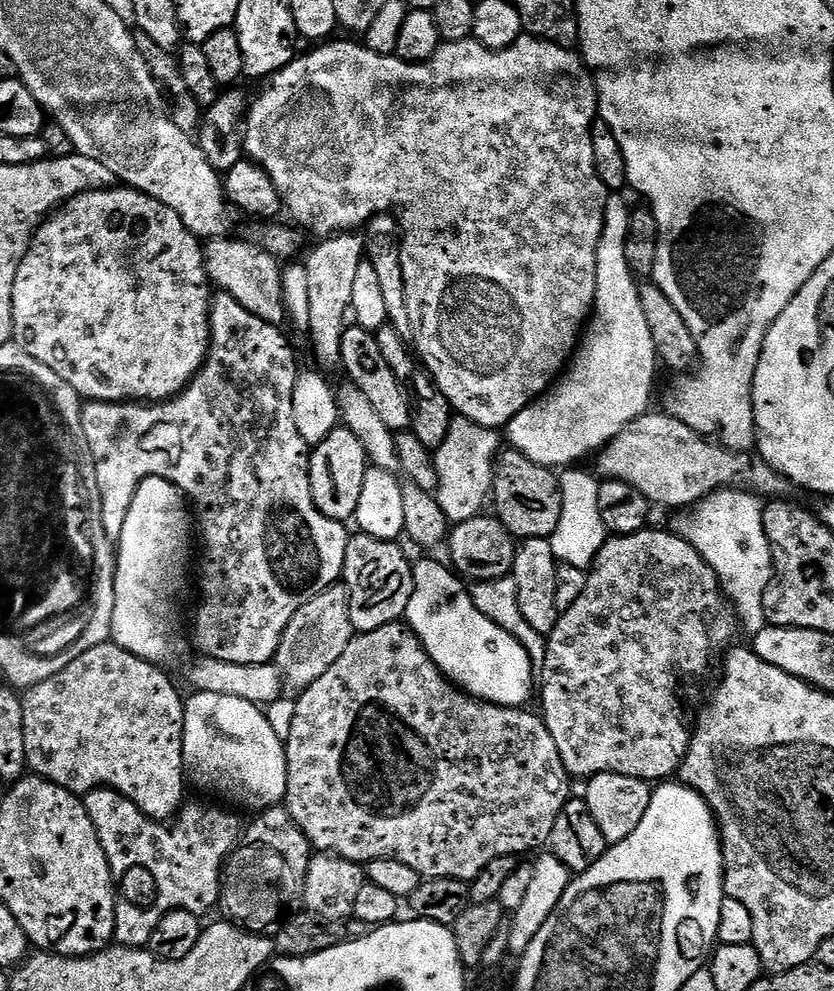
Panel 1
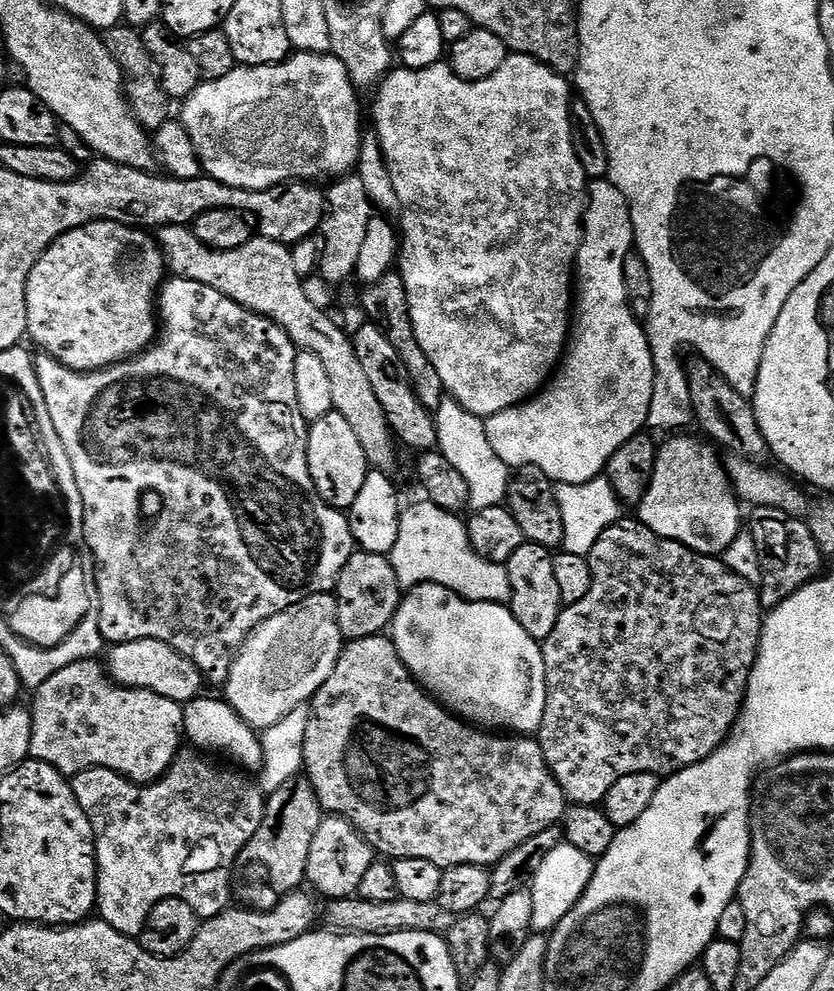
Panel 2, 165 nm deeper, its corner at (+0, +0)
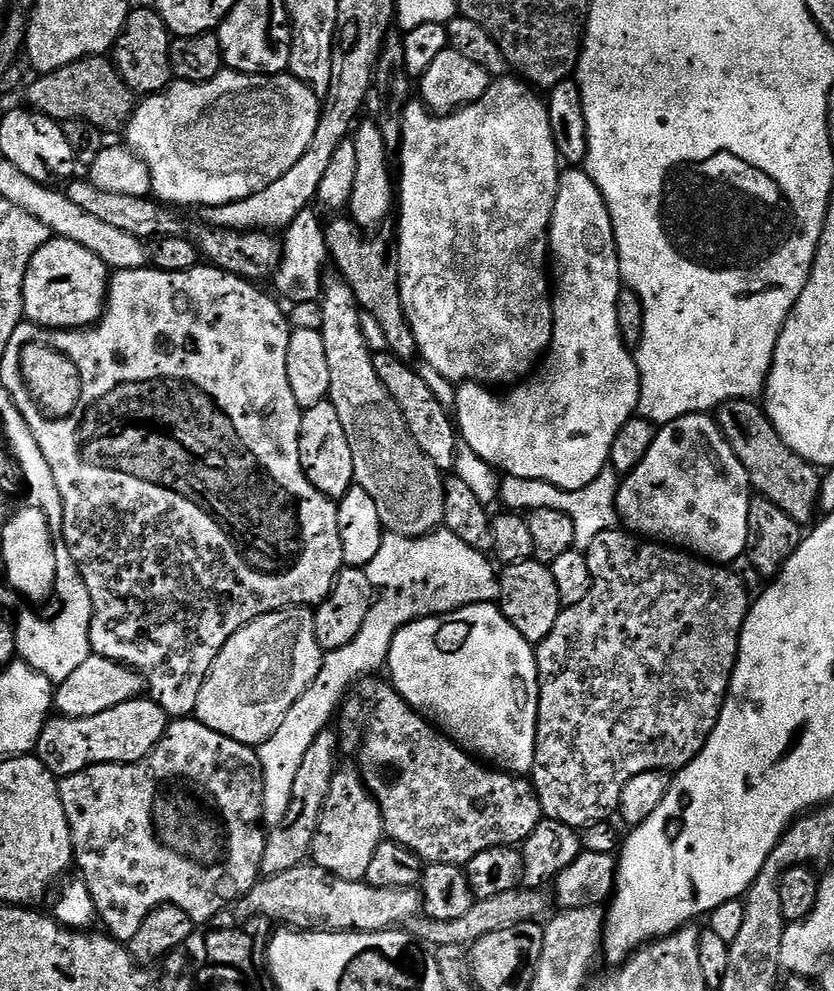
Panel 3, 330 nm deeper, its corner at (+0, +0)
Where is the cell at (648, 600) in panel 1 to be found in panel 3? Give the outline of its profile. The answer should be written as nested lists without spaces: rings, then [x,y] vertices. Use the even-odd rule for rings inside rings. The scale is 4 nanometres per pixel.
[[[627,530],[598,534],[598,538],[594,538],[594,542],[586,550],[586,555],[592,575],[590,594],[586,594],[582,602],[564,608],[558,622],[554,622],[554,630],[550,630],[550,634],[546,634],[543,642],[534,648],[540,679],[540,701],[536,719],[534,766],[530,779],[536,788],[544,816],[577,830],[583,830],[589,824],[607,821],[611,817],[608,815],[611,812],[613,815],[619,809],[622,790],[626,782],[630,782],[630,778],[647,772],[668,774],[673,770],[684,768],[698,755],[702,746],[706,746],[722,714],[724,700],[728,696],[732,672],[736,669],[736,659],[740,653],[740,635],[750,607],[749,589],[744,587],[735,571],[713,564],[687,550],[653,542]]]

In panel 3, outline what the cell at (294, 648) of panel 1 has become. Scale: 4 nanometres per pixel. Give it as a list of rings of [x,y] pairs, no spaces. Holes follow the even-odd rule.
[[[311,607],[281,608],[278,612],[259,616],[254,622],[238,630],[238,634],[234,634],[234,638],[230,638],[230,642],[222,646],[218,658],[214,658],[214,666],[210,666],[202,682],[202,694],[198,694],[195,719],[226,738],[234,738],[234,742],[253,746],[265,744],[270,734],[274,734],[274,730],[282,726],[286,710],[290,710],[290,706],[294,706],[294,702],[302,698],[310,682],[318,678],[324,653],[316,633],[316,614]]]

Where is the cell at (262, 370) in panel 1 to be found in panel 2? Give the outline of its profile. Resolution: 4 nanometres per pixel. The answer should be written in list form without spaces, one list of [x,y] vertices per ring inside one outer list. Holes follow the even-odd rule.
[[[179,278],[169,279],[161,287],[158,316],[162,321],[162,338],[134,360],[101,368],[98,372],[75,372],[59,364],[52,356],[40,354],[35,357],[36,372],[57,431],[59,447],[69,455],[74,466],[74,478],[78,482],[78,494],[82,494],[84,537],[92,562],[96,565],[96,589],[100,603],[98,630],[109,645],[139,640],[164,642],[192,662],[209,685],[220,686],[227,681],[237,652],[258,625],[314,594],[335,589],[346,562],[350,562],[353,552],[357,551],[356,540],[348,525],[347,515],[339,508],[331,508],[317,494],[310,478],[310,424],[302,418],[302,410],[298,410],[298,390],[294,390],[294,362],[298,349],[292,339],[273,320],[238,306],[238,302],[226,298],[226,294],[218,294],[214,286],[202,286],[202,282]],[[145,493],[156,493],[164,509],[149,523],[152,525],[140,533],[140,499]]]

